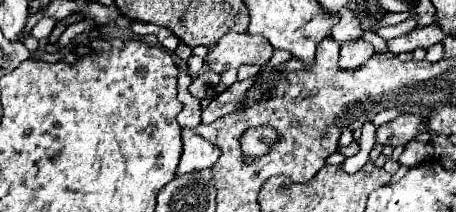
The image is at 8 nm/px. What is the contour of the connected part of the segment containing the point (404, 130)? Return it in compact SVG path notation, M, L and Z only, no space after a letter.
M400 114L392 122L376 130L376 142L390 146L406 146L420 132L426 132L426 118L420 114Z

